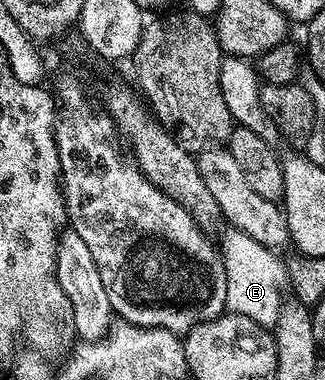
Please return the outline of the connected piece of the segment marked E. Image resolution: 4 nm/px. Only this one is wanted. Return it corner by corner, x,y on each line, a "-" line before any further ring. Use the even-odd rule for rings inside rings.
232,226
219,239
221,257
225,260
227,274
226,309
234,316
251,318
261,328
276,329
283,311
281,291
287,288
286,265
280,260
278,253
272,248
264,248
251,234
243,234
243,230

